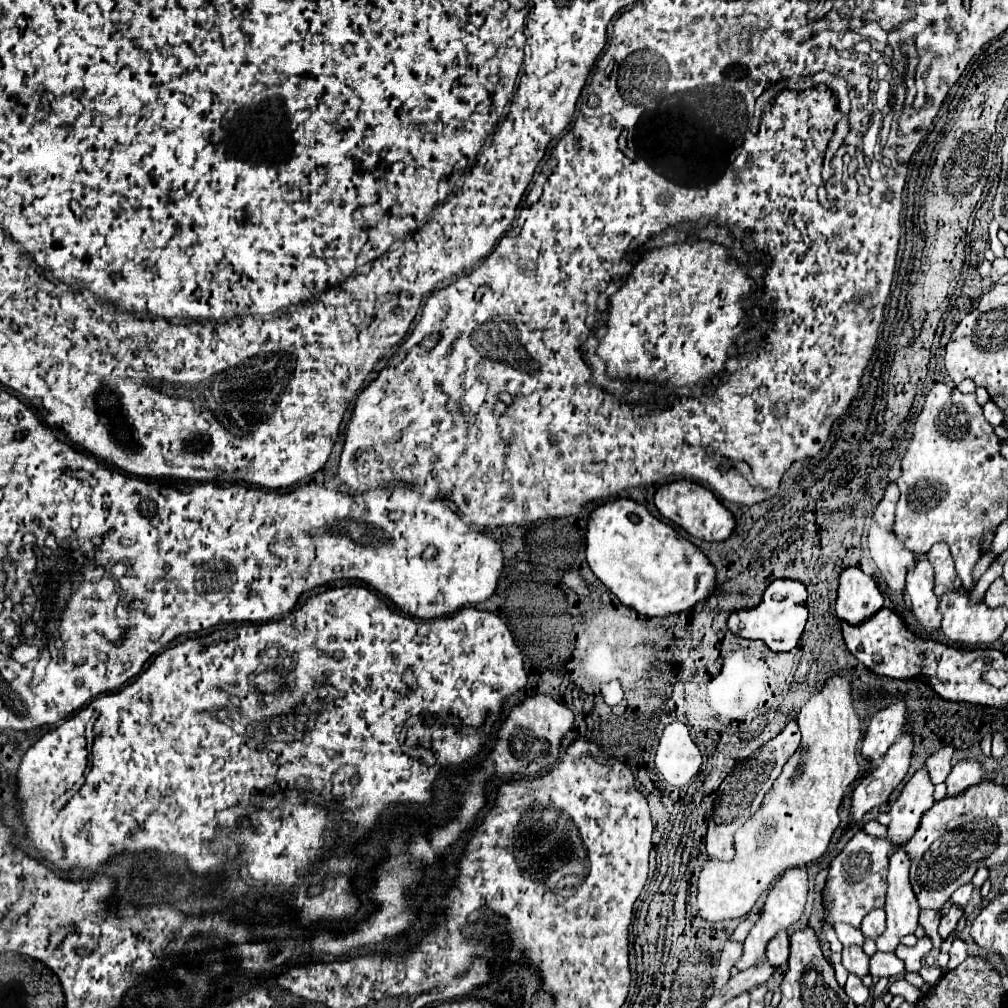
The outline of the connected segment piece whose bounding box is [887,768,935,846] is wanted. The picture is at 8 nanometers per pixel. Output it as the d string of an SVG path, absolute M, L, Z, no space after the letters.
M921 768L913 774L913 778L905 784L901 796L891 804L891 810L889 810L889 816L891 816L891 822L887 826L887 840L893 844L893 846L905 846L911 836L915 834L915 830L919 828L919 820L921 816L933 806L933 784L927 776L927 770Z

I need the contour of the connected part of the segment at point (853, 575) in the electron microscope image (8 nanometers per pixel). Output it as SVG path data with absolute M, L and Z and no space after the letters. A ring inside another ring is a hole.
M847 568L841 572L837 594L837 616L853 626L869 620L883 608L883 594L861 568Z

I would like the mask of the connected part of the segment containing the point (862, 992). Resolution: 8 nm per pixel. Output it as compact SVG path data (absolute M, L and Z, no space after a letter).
M849 974L847 984L843 986L843 990L849 994L849 998L851 998L855 1004L865 1004L867 998L869 998L869 990L863 986L861 978L859 978L859 976L853 976L853 974Z

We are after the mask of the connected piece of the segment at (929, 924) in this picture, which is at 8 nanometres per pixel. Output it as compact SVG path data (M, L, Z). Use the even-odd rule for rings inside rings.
M921 910L919 912L919 924L925 928L925 934L931 938L933 946L941 946L943 938L937 932L937 920L941 918L939 912L929 912L929 910Z

